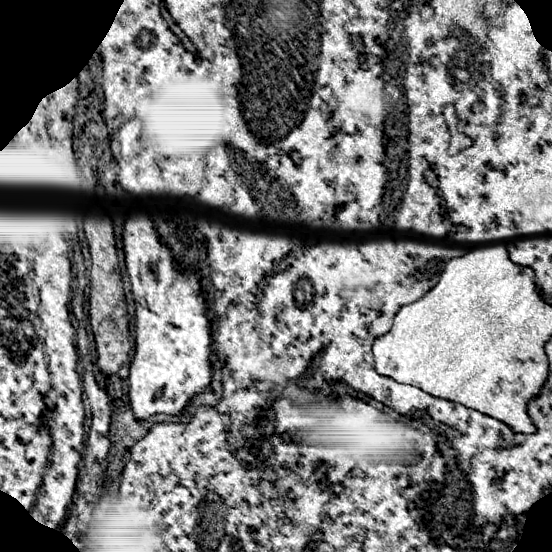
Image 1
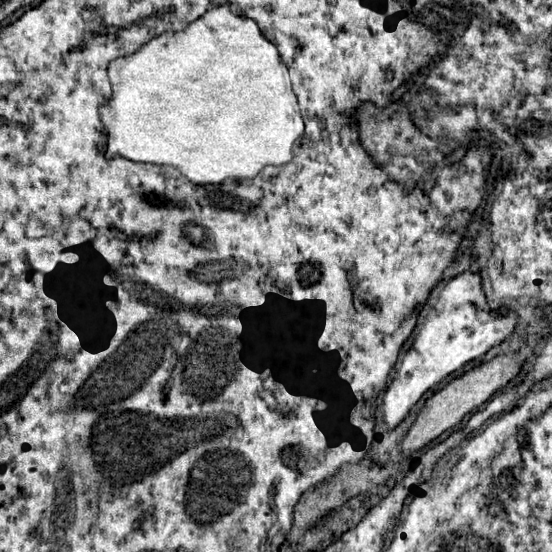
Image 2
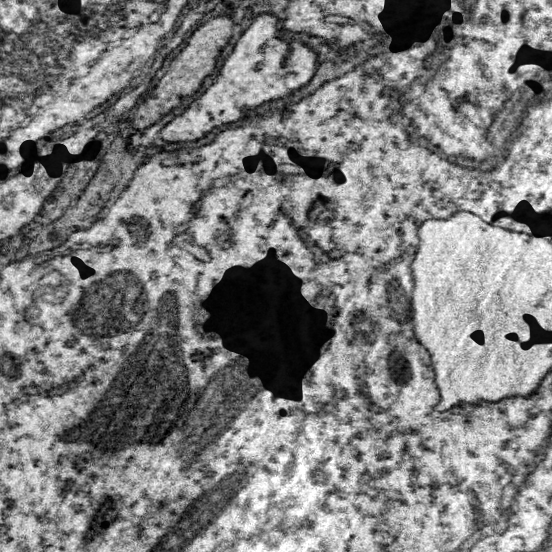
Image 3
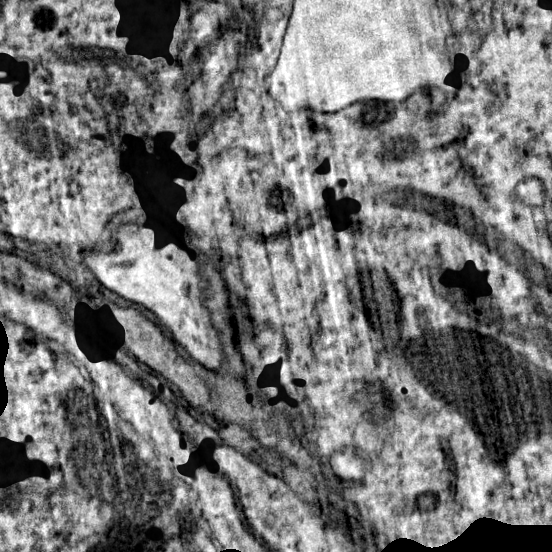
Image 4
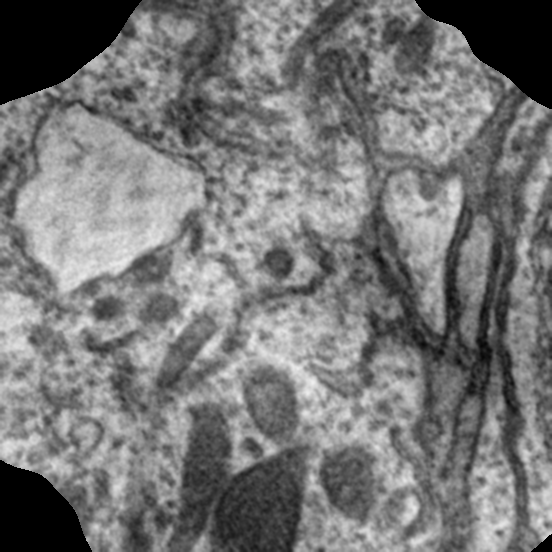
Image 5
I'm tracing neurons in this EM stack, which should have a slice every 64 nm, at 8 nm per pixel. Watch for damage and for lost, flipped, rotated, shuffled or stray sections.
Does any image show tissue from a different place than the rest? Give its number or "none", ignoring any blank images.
none

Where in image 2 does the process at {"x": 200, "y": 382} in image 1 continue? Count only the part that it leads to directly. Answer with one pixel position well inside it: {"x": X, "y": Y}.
{"x": 454, "y": 337}

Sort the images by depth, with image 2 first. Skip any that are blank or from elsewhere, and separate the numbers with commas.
2, 3, 5, 4, 1

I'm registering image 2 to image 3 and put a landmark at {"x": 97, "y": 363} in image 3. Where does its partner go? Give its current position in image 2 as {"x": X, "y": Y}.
{"x": 156, "y": 500}

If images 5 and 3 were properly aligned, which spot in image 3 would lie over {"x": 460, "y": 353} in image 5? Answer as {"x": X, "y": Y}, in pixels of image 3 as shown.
{"x": 132, "y": 141}

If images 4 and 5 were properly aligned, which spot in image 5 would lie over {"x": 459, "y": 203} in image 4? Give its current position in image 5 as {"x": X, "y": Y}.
{"x": 146, "y": 393}

